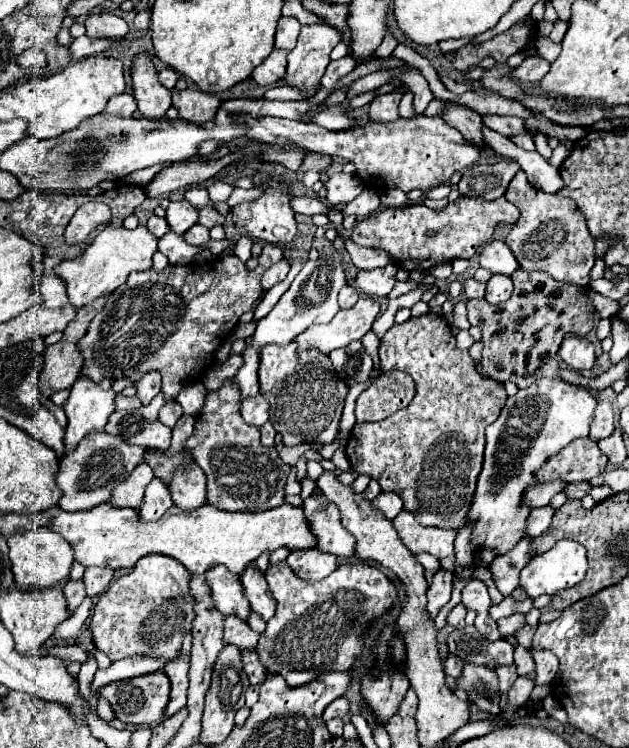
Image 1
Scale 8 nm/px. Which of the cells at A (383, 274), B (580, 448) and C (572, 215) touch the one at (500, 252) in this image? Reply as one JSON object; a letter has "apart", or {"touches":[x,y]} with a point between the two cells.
{"A":"apart","B":"apart","C":{"touches":[512,253]}}

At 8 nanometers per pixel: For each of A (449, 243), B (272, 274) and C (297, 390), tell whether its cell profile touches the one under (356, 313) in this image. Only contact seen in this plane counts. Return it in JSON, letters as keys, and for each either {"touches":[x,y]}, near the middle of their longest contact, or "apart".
{"A":"apart","B":"apart","C":{"touches":[308,349]}}

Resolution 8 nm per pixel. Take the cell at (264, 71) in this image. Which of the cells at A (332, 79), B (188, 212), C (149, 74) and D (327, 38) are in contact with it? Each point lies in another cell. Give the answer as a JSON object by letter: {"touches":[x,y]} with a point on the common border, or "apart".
{"A":"apart","B":"apart","C":"apart","D":{"touches":[285,68]}}

